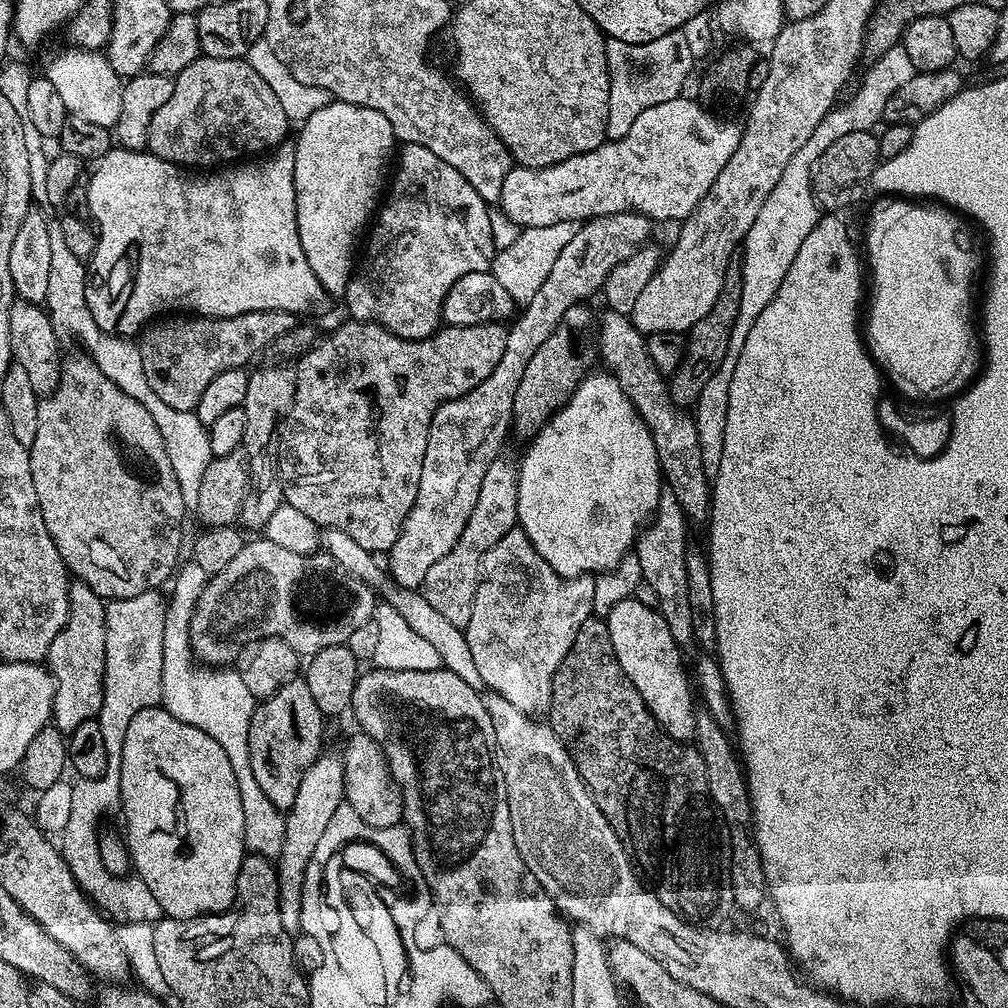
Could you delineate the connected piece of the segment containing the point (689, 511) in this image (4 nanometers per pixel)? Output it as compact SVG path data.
M604 310L598 316L598 356L602 364L604 360L603 367L616 379L618 386L622 386L645 426L652 431L661 473L685 517L693 525L707 525L712 507L712 485L709 473L708 476L704 473L706 454L698 442L696 421L691 411L672 401L669 381L665 373L654 366L645 333L637 330L625 313Z

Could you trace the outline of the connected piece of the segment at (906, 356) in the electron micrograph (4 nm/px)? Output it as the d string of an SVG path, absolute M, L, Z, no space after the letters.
M880 198L868 216L868 232L866 232L866 238L872 244L872 268L876 268L876 308L872 308L872 348L876 348L876 356L880 356L880 364L884 364L884 373L896 388L913 394L936 392L936 388L951 382L952 376L962 371L961 368L954 368L954 358L960 367L960 360L964 360L964 348L968 348L968 323L970 322L968 315L974 311L974 301L968 296L968 280L972 280L972 264L976 264L976 260L972 260L974 232L959 220L961 217L955 211L944 206L927 208L924 204L927 203L913 202L908 198Z

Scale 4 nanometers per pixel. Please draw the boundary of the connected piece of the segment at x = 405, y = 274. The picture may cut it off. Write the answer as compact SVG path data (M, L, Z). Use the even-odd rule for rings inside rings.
M404 144L399 149L398 159L394 164L394 172L395 168L396 177L393 180L391 177L390 187L387 189L386 195L383 197L382 203L375 213L374 223L367 233L367 236L369 235L368 245L365 248L363 245L362 255L355 265L352 278L348 282L348 289L345 290L342 300L343 303L348 303L348 312L352 315L349 317L353 321L380 324L385 330L393 332L396 336L400 336L404 340L421 340L427 336L434 335L441 327L442 317L440 311L442 310L444 299L450 290L450 286L454 286L454 282L458 282L458 278L462 278L462 274L489 271L492 266L493 256L498 251L498 244L492 241L492 216L488 213L487 204L489 201L485 197L480 196L478 190L474 190L474 186L470 186L470 182L462 175L460 170L454 166L450 166L450 162L444 162L442 158L438 158L438 154L432 154L430 150L426 150L426 146Z

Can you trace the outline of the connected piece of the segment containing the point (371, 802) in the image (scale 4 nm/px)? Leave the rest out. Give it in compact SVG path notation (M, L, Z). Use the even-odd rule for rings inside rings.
M353 731L348 745L342 751L344 761L344 798L348 805L362 818L362 822L375 828L394 828L404 819L404 800L400 790L392 783L392 771L388 769L388 760L384 751L374 738L365 732Z

